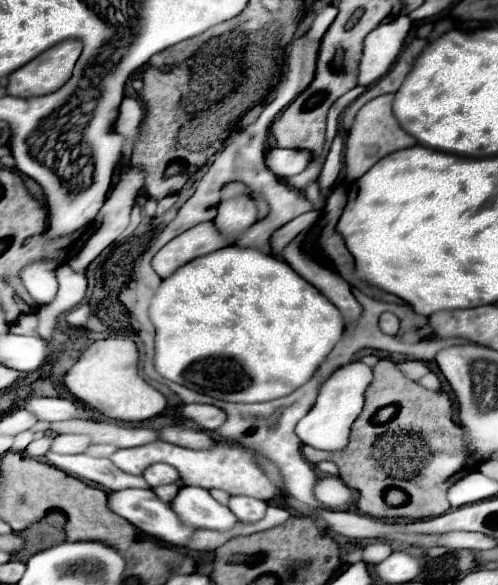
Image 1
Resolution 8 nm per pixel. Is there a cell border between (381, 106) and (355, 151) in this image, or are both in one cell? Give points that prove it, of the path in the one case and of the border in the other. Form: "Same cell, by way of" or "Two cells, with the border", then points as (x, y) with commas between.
Same cell, by way of (360, 127)

